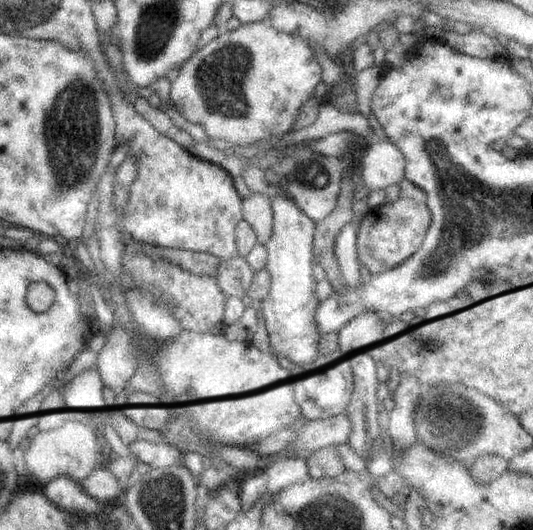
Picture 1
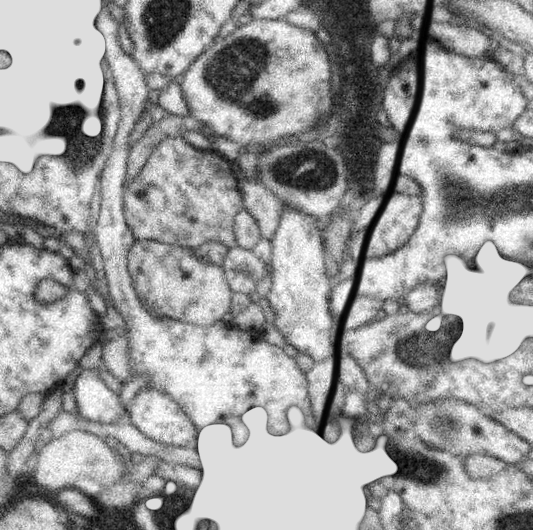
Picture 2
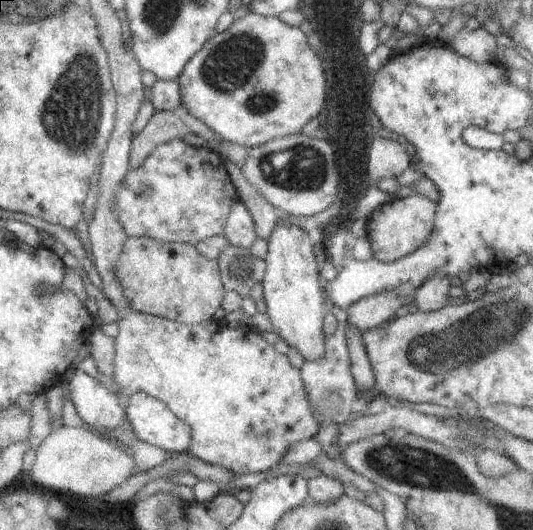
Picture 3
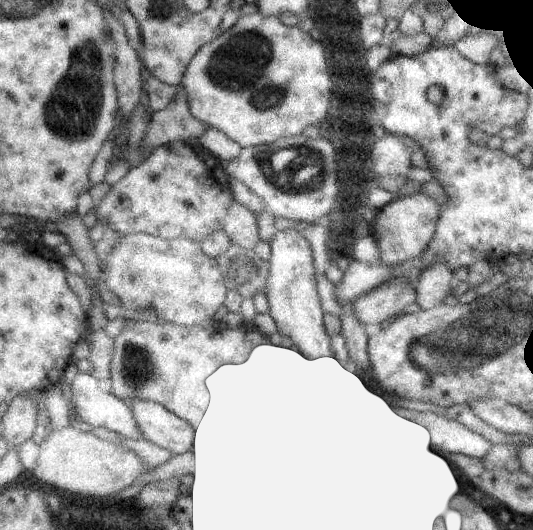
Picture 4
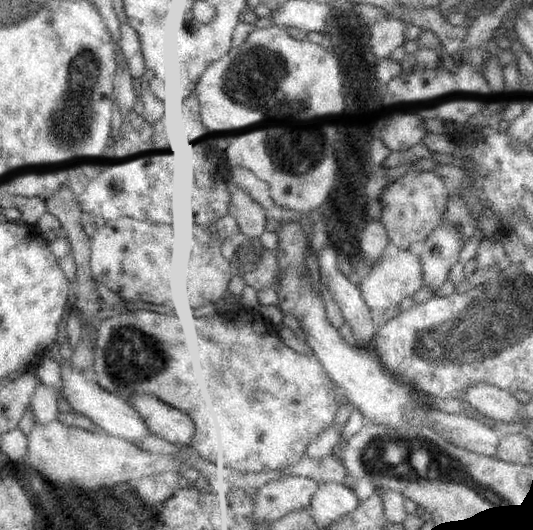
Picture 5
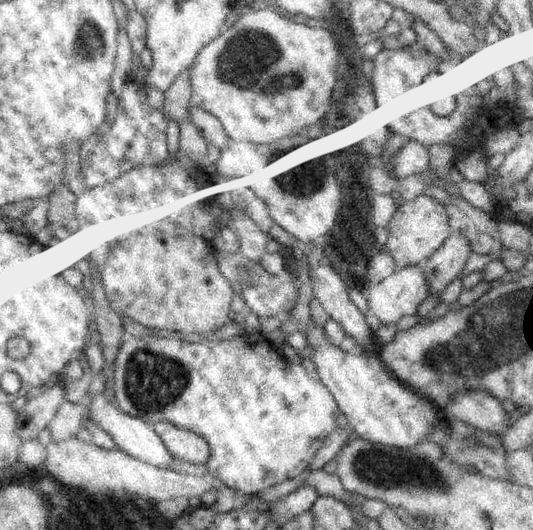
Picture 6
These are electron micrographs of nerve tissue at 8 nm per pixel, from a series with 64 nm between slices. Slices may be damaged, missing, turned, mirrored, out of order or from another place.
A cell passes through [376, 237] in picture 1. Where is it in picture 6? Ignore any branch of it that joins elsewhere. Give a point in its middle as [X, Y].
[419, 227]

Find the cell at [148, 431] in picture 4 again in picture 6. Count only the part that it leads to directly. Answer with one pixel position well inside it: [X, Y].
[184, 446]

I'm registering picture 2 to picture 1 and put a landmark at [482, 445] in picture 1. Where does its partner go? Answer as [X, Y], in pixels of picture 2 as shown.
[473, 448]

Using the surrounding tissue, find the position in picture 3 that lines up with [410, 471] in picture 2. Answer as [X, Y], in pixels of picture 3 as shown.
[420, 473]

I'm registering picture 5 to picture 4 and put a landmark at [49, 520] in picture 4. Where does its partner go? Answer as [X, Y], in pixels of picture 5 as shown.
[36, 515]

